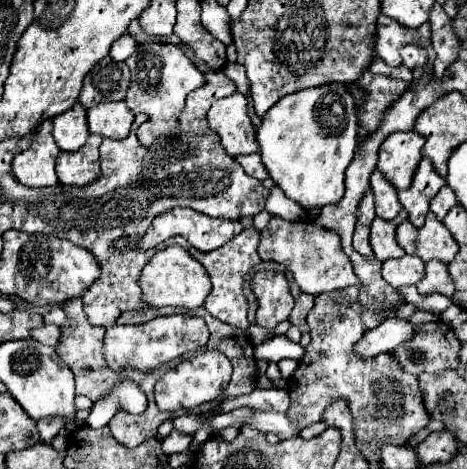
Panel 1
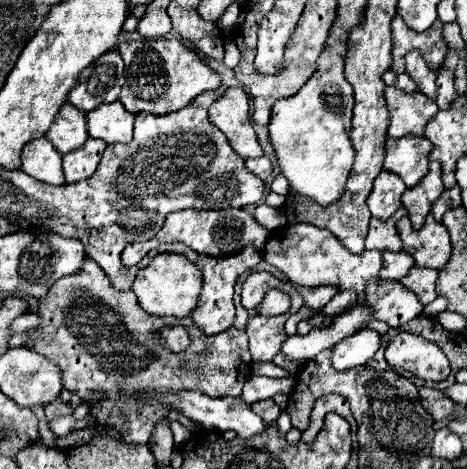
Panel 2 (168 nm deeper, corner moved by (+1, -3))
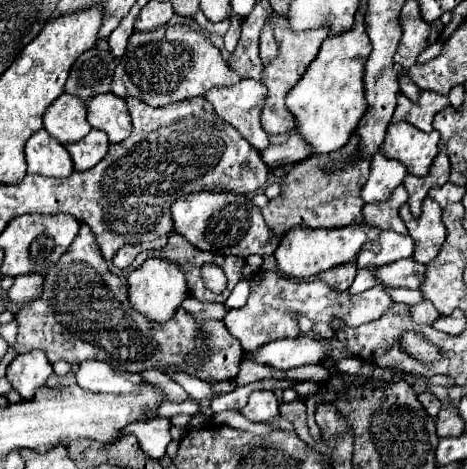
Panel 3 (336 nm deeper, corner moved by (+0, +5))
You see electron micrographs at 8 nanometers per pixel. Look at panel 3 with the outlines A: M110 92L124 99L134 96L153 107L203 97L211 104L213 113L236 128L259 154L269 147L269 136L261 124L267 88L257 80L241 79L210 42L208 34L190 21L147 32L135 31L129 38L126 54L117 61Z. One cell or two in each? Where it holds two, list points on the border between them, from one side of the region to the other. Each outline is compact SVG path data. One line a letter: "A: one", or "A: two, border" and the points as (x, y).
A: two, border (241, 79), (231, 85), (215, 85), (203, 96)

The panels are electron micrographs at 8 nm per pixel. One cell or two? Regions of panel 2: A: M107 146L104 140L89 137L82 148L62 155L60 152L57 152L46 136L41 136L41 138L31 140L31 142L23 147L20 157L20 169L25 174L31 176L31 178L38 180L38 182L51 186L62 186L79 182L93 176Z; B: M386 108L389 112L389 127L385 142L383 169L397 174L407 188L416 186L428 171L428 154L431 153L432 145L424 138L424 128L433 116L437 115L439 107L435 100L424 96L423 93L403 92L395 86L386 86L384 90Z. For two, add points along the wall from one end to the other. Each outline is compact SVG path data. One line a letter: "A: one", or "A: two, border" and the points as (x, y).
A: two, border (62, 155), (61, 169), (65, 183)
B: two, border (423, 136), (405, 134), (400, 138), (388, 139)

